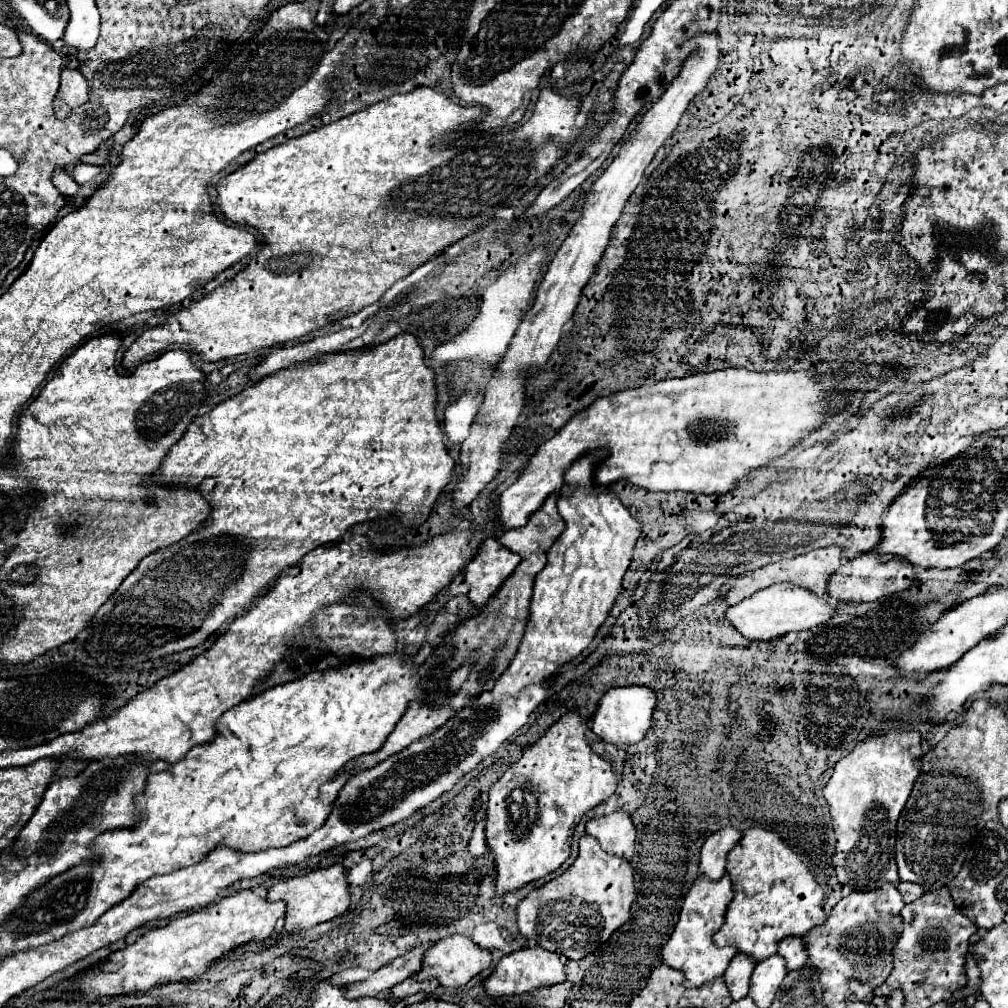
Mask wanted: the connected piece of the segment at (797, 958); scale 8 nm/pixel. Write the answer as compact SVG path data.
M787 936L779 942L779 954L785 958L787 968L795 970L807 962L807 948L801 936Z

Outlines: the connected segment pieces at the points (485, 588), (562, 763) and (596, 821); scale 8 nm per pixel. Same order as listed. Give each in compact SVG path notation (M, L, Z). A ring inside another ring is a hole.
M489 536L479 548L479 556L465 568L465 584L469 586L467 598L483 606L519 562L521 558L515 552L499 544L495 536Z
M575 712L563 714L489 790L485 834L495 856L495 886L501 894L557 870L571 854L571 836L581 816L615 792L613 762L593 752L587 730L587 718ZM527 790L537 798L535 810L527 810Z
M613 812L607 816L591 818L587 822L587 834L595 836L603 850L615 856L631 858L635 852L635 826L625 812Z

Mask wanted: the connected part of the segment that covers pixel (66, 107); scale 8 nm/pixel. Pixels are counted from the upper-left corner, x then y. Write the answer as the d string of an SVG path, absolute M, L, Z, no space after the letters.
M65 68L61 74L61 88L55 98L55 114L59 120L67 118L73 108L79 108L87 102L89 88L83 74L77 68Z

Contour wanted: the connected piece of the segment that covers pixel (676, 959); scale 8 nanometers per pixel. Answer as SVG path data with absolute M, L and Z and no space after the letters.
M725 872L725 876L719 880L711 880L703 874L697 876L695 882L691 884L689 892L683 898L679 924L675 926L669 942L663 946L661 958L669 966L685 972L685 986L689 986L689 988L697 988L697 986L701 986L701 984L705 984L717 976L723 976L731 958L737 952L735 946L723 946L721 948L713 942L713 934L723 924L723 910L727 910L727 902L731 902L731 896L733 896L731 878Z

